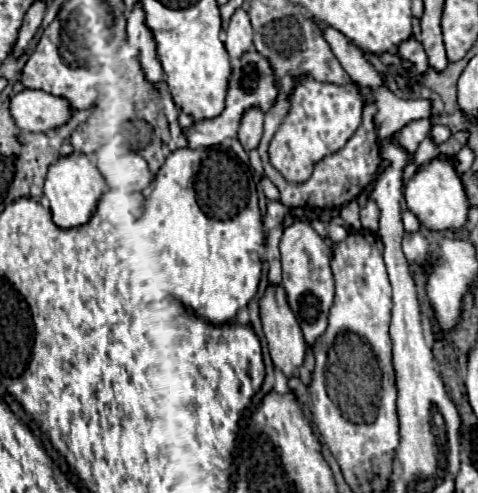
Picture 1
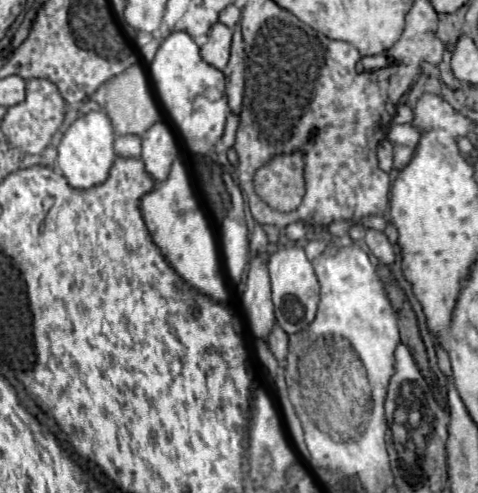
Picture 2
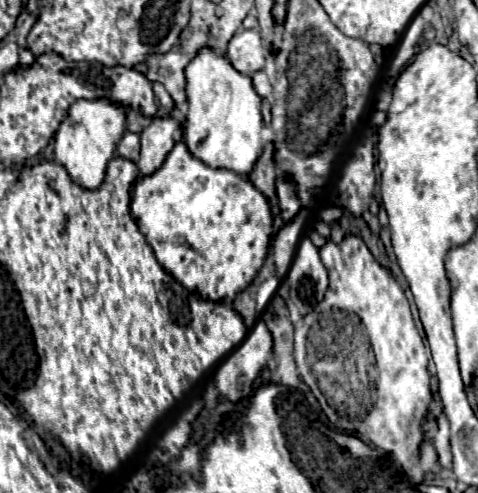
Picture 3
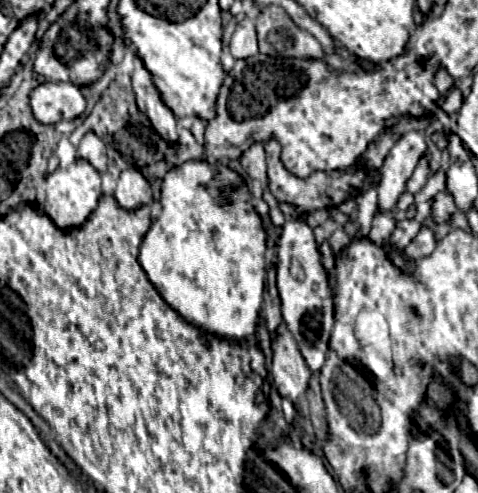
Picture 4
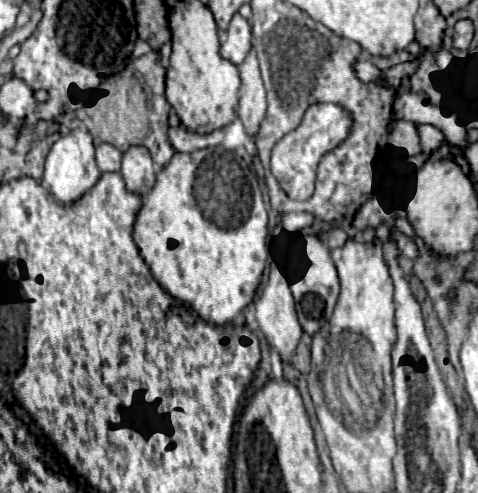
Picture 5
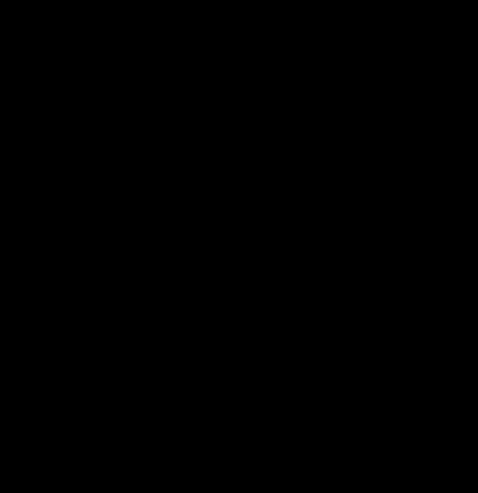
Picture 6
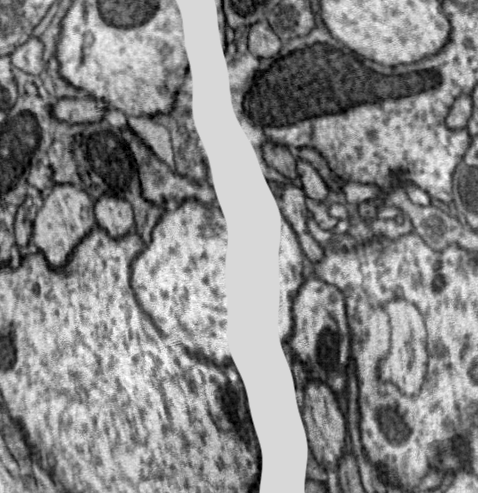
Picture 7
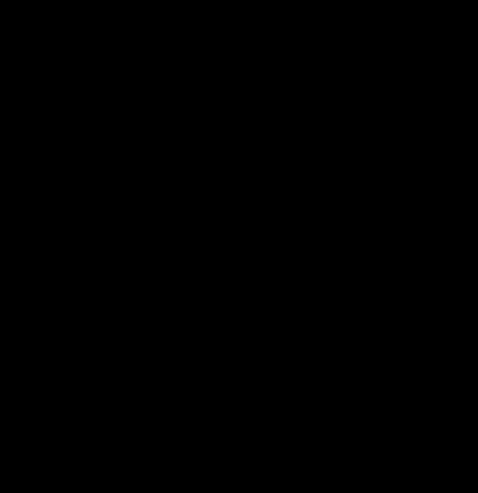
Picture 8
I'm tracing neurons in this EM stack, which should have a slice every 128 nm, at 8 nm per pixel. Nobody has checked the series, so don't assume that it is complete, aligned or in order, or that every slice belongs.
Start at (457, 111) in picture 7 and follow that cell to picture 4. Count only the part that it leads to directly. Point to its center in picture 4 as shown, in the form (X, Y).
(400, 166)

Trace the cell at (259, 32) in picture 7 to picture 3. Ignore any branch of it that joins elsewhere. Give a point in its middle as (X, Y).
(246, 51)

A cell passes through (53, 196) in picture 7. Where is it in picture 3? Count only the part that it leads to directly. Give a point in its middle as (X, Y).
(85, 143)

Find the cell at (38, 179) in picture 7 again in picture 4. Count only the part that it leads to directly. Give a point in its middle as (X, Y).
(92, 149)

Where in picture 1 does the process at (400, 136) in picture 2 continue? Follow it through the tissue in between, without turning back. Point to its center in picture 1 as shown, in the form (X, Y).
(440, 133)

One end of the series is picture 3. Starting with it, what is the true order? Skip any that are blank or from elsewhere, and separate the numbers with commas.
3, 2, 5, 1, 4, 7

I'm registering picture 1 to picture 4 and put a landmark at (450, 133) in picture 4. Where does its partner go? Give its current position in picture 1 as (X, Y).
(448, 125)

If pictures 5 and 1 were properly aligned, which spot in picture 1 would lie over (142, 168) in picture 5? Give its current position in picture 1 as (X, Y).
(139, 160)

